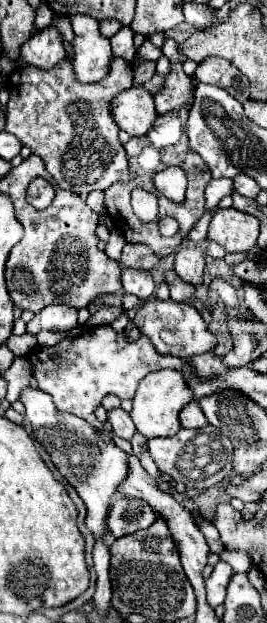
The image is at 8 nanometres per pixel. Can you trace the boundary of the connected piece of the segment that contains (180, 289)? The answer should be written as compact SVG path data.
M167 270L165 282L167 282L169 288L171 288L171 300L175 300L175 302L189 302L189 300L193 300L193 296L195 296L195 286L179 280L179 276L177 276L173 270Z

